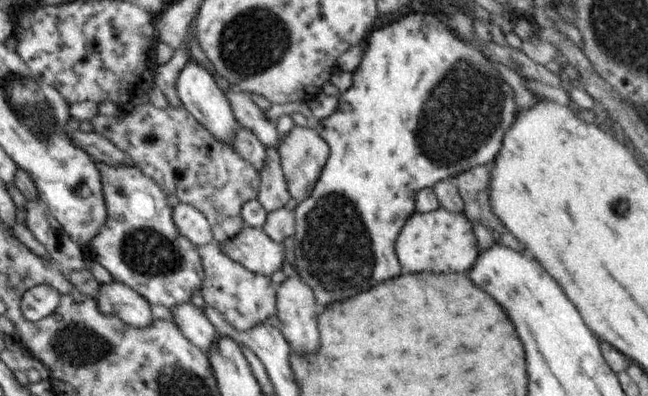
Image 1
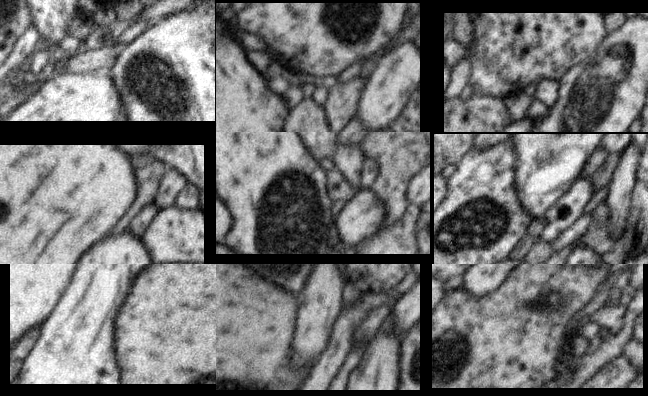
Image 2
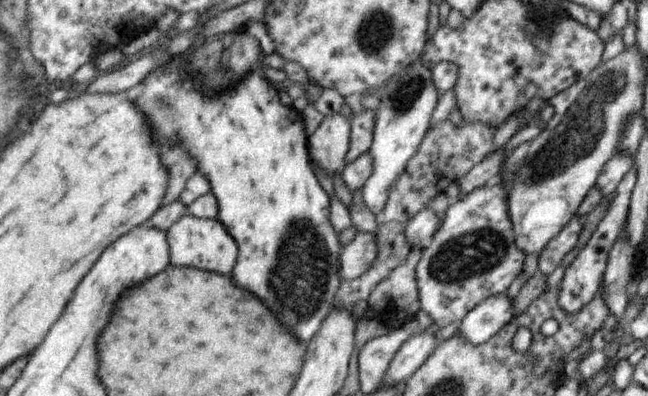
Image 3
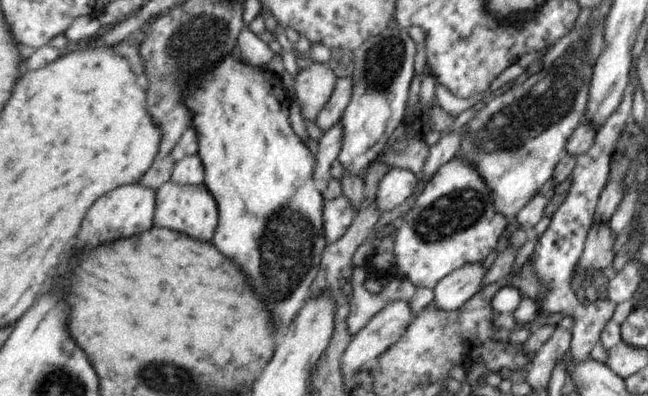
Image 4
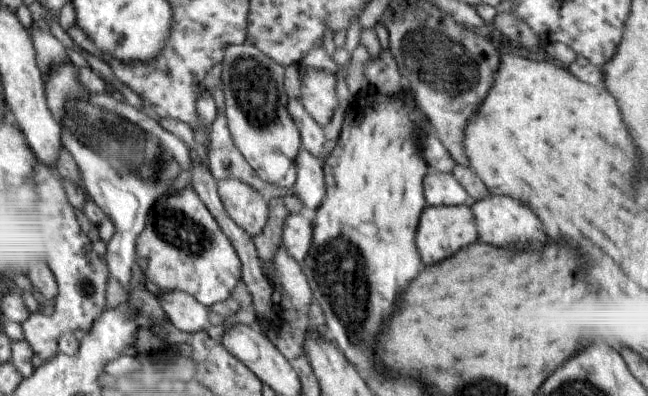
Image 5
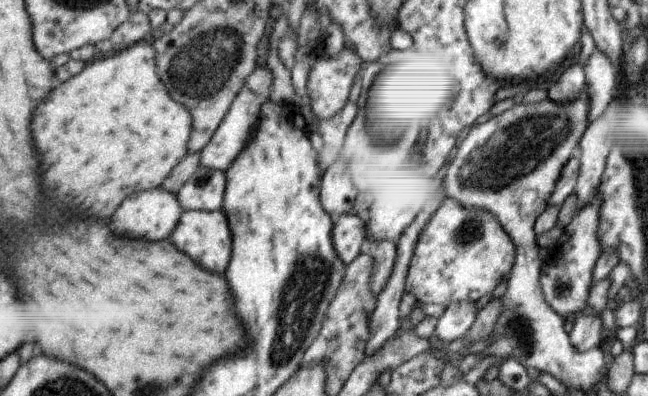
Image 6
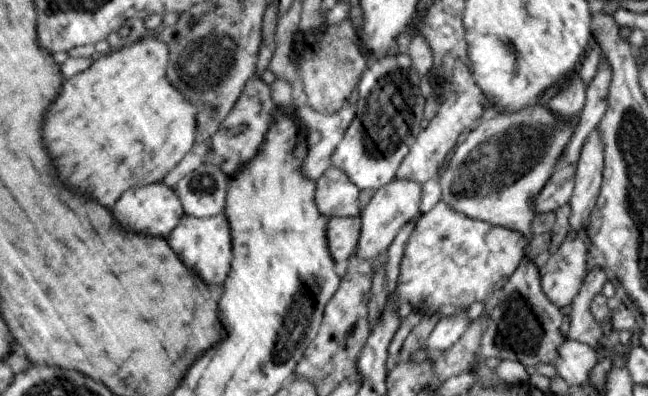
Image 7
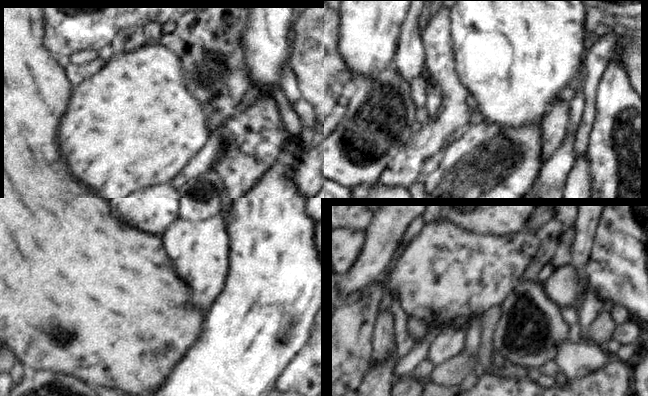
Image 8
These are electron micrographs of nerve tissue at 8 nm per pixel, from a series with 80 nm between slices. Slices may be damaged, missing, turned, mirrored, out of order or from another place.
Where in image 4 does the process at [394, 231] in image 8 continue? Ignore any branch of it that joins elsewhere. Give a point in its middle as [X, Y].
[400, 183]

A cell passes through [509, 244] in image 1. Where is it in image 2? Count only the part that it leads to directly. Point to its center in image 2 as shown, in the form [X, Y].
[151, 171]

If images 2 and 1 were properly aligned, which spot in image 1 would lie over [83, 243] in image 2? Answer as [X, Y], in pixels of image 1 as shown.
[531, 243]

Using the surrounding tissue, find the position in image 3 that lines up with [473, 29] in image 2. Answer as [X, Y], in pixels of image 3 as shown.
[471, 44]

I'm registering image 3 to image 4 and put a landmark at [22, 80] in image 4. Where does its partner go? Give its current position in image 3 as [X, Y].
[43, 114]

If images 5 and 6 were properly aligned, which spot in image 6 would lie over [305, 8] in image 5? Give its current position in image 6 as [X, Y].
[342, 8]

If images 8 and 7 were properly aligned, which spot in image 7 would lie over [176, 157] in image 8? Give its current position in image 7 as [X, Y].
[172, 150]

